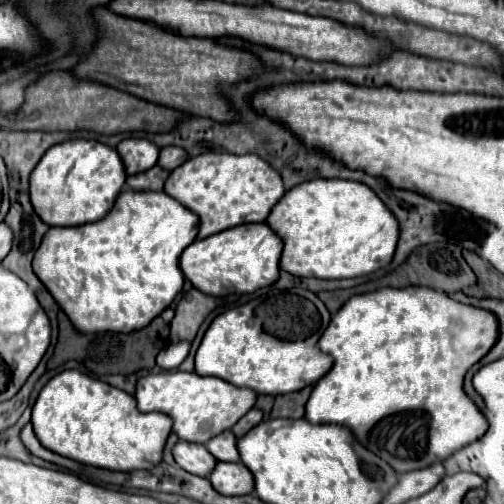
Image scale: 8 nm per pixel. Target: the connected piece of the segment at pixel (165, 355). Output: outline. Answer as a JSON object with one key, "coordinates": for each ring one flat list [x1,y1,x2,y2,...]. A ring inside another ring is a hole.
{"coordinates":[[187,341,171,343,157,355,157,365,161,369,177,369,183,363,183,359,187,357,187,353,189,353,189,343]]}

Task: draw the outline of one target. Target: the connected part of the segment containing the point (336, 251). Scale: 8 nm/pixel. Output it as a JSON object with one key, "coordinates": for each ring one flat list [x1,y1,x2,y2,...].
{"coordinates":[[313,179,313,181,305,181,301,185,295,185,293,189,289,189,281,201,277,201,277,205,273,207,273,211,267,217,267,225,279,235,279,239,283,241,283,253,281,253,281,261,279,267,295,277,317,277,317,279,347,279,347,277,359,277,359,275,367,275,373,273,381,267,387,267,391,263,391,257,395,253,397,247,397,221,393,221,393,215,389,213,389,209,385,209,385,205,381,205,381,199,363,183,357,181,343,181,343,179]]}

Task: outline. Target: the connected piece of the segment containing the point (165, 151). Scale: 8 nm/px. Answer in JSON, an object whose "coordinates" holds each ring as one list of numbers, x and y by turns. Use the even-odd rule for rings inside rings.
{"coordinates":[[163,147,159,151,159,159,157,159,157,165,161,169,167,169,167,171,173,171,175,167,183,165,187,159,187,153,181,149,181,147]]}

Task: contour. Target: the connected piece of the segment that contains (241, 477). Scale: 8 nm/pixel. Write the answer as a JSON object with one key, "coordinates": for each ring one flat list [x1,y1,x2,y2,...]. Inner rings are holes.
{"coordinates":[[217,463,209,481,221,495,249,495,255,487,253,475,243,463]]}

